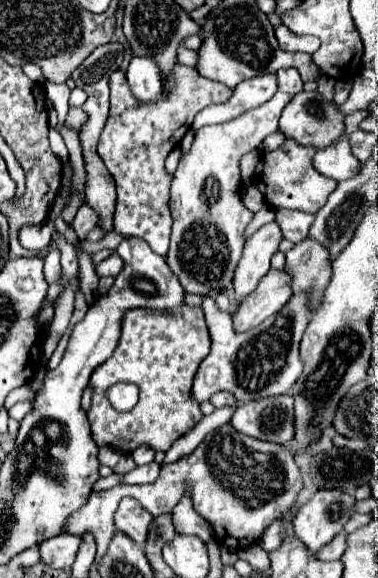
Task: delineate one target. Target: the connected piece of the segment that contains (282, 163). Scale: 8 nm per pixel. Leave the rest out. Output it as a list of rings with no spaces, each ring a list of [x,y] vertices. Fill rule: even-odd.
[[[287,138],[279,150],[267,152],[261,158],[261,162],[257,166],[257,182],[261,186],[257,186],[257,188],[263,192],[265,200],[271,206],[299,208],[299,210],[307,210],[307,212],[317,212],[319,208],[323,208],[329,194],[335,190],[337,182],[333,182],[331,178],[325,178],[323,174],[317,174],[317,170],[313,168],[315,152],[317,152],[317,148],[303,146],[297,140]]]

